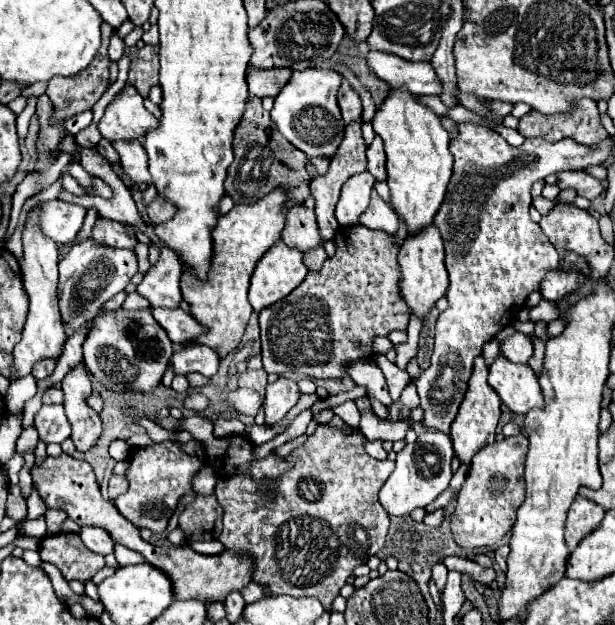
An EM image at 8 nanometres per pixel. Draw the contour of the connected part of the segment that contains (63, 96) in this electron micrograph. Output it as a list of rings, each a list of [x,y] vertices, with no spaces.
[[[102,22],[102,46],[100,46],[100,52],[96,54],[96,60],[92,60],[92,64],[88,68],[84,68],[84,72],[78,72],[76,76],[70,76],[70,78],[52,78],[48,82],[46,94],[50,96],[50,100],[56,106],[54,120],[62,122],[68,116],[80,114],[84,110],[92,110],[92,106],[100,100],[100,96],[108,88],[108,76],[110,76],[110,72],[108,72],[108,66],[110,66],[110,60],[108,60],[108,40],[110,40],[110,34],[112,34],[112,26],[108,22]]]

